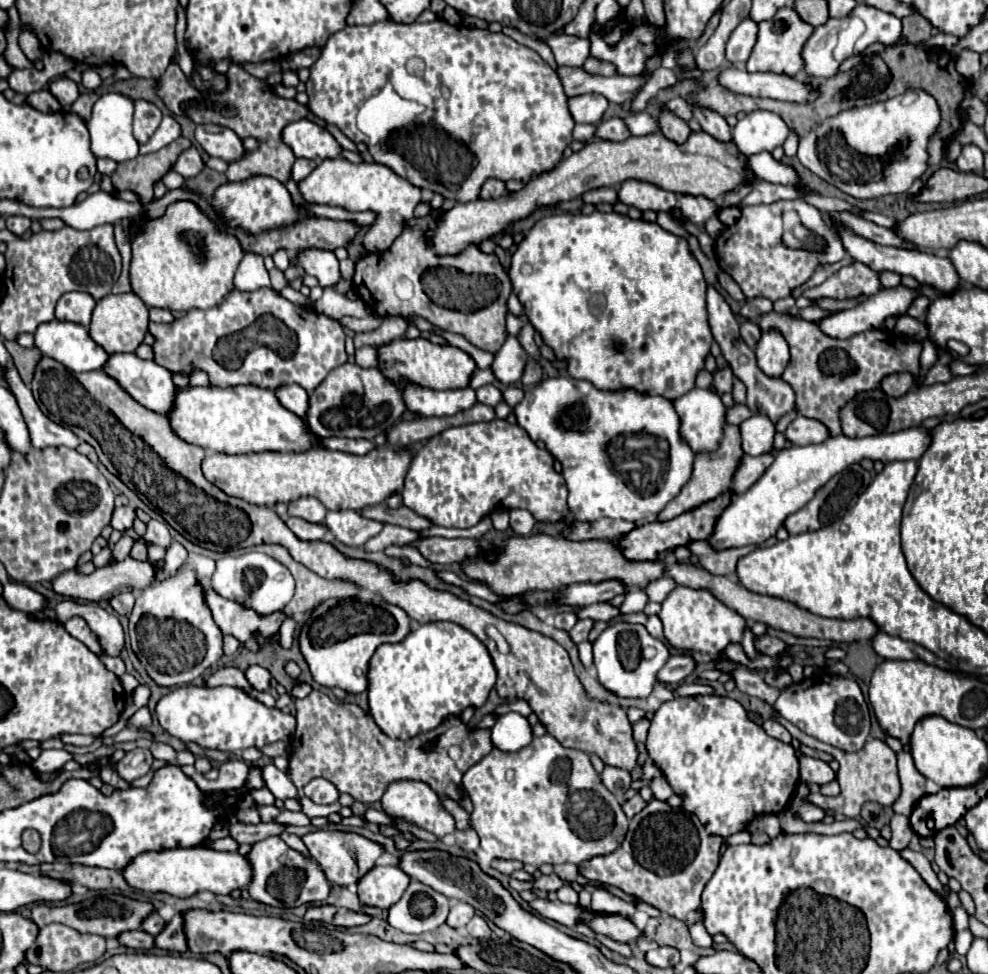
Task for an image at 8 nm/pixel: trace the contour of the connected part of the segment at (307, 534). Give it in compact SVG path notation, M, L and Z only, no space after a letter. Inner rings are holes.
M288 518L286 520L288 528L302 540L322 540L328 534L326 524L314 524L314 522L304 522L302 518Z

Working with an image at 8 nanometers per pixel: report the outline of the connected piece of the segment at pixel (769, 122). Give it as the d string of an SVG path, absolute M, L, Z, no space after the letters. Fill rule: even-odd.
M756 110L746 114L734 126L734 144L744 156L772 152L776 146L782 146L790 130L784 120L766 110Z

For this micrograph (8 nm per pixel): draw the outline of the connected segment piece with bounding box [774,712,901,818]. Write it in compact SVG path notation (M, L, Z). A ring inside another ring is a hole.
M774 712L774 720L778 720L784 728L788 728L788 732L792 734L792 738L796 738L800 744L804 746L810 746L810 748L816 748L816 750L824 750L828 754L832 754L838 764L840 764L840 770L838 770L838 778L840 778L840 796L836 798L826 798L826 796L812 796L810 800L814 804L818 804L822 810L832 810L836 814L844 814L846 818L856 818L860 814L860 808L864 806L864 802L878 802L882 806L892 806L894 800L900 796L901 785L898 778L898 770L896 770L896 754L894 750L888 748L888 744L884 740L878 740L878 738L870 738L862 750L858 752L852 752L852 754L846 754L844 750L840 748L834 748L830 744L824 744L808 734L804 734L800 728L796 728L794 724L790 724L788 720L784 720L778 712Z

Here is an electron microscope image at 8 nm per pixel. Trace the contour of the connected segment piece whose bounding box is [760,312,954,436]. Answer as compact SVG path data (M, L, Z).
M770 312L768 316L760 318L760 324L762 328L780 330L790 344L790 362L782 374L782 380L794 388L798 412L806 418L816 418L824 422L830 428L832 436L842 434L842 426L840 426L842 406L848 404L856 394L878 388L880 380L888 374L910 370L916 376L918 386L950 382L954 378L950 370L954 358L944 350L938 352L938 360L934 362L934 366L930 366L924 380L920 380L922 342L906 338L906 348L904 348L904 340L900 336L888 334L884 330L866 330L846 340L834 340L834 338L824 338L824 334L816 330L814 322L798 320L778 312Z

